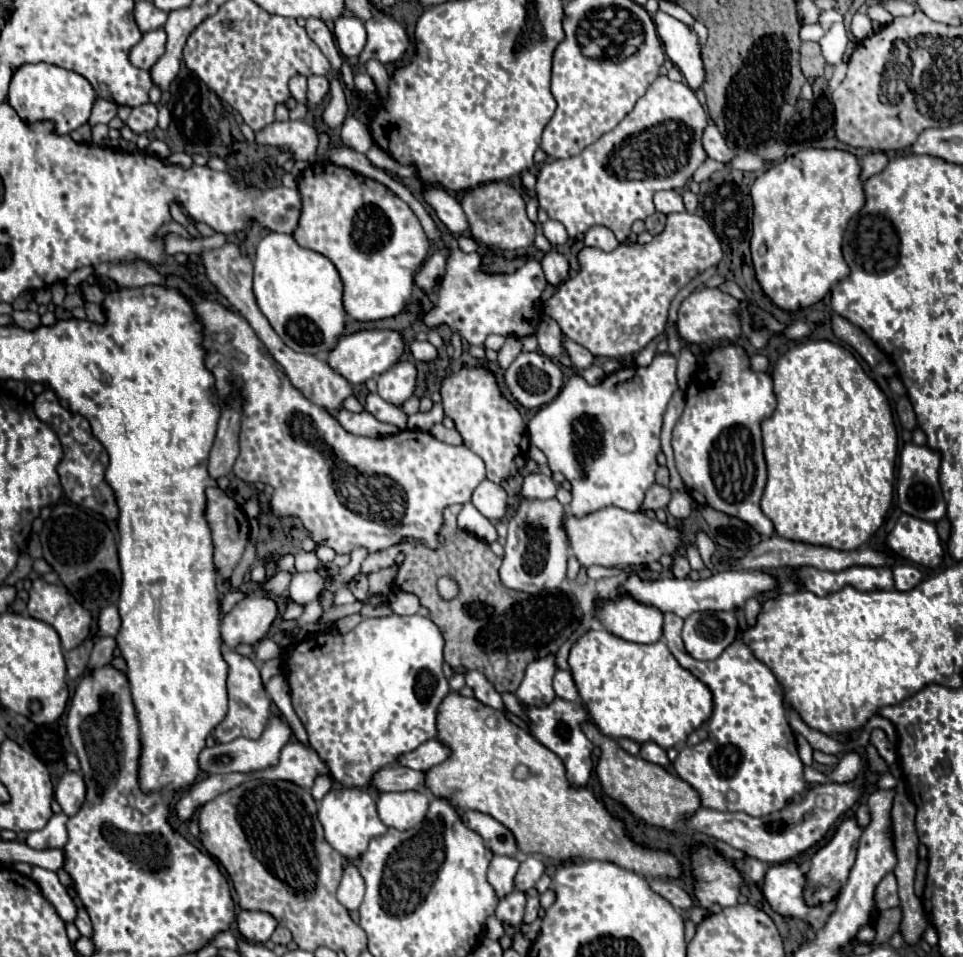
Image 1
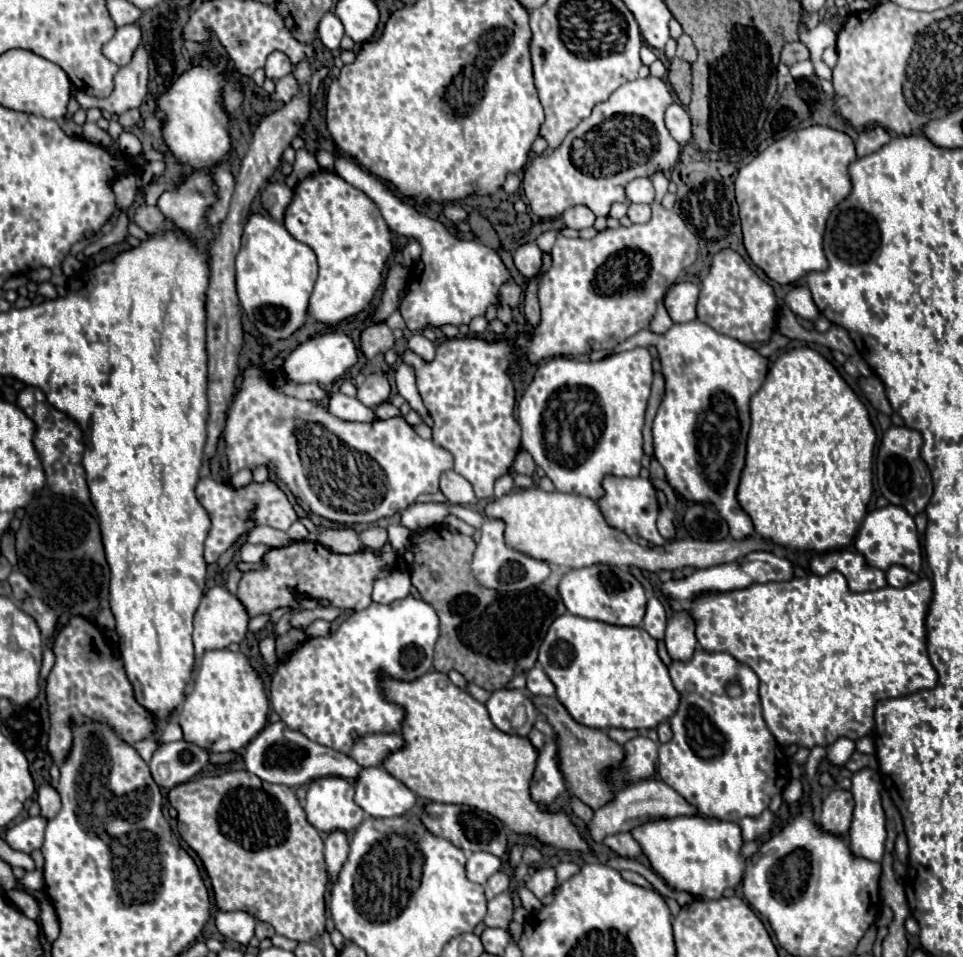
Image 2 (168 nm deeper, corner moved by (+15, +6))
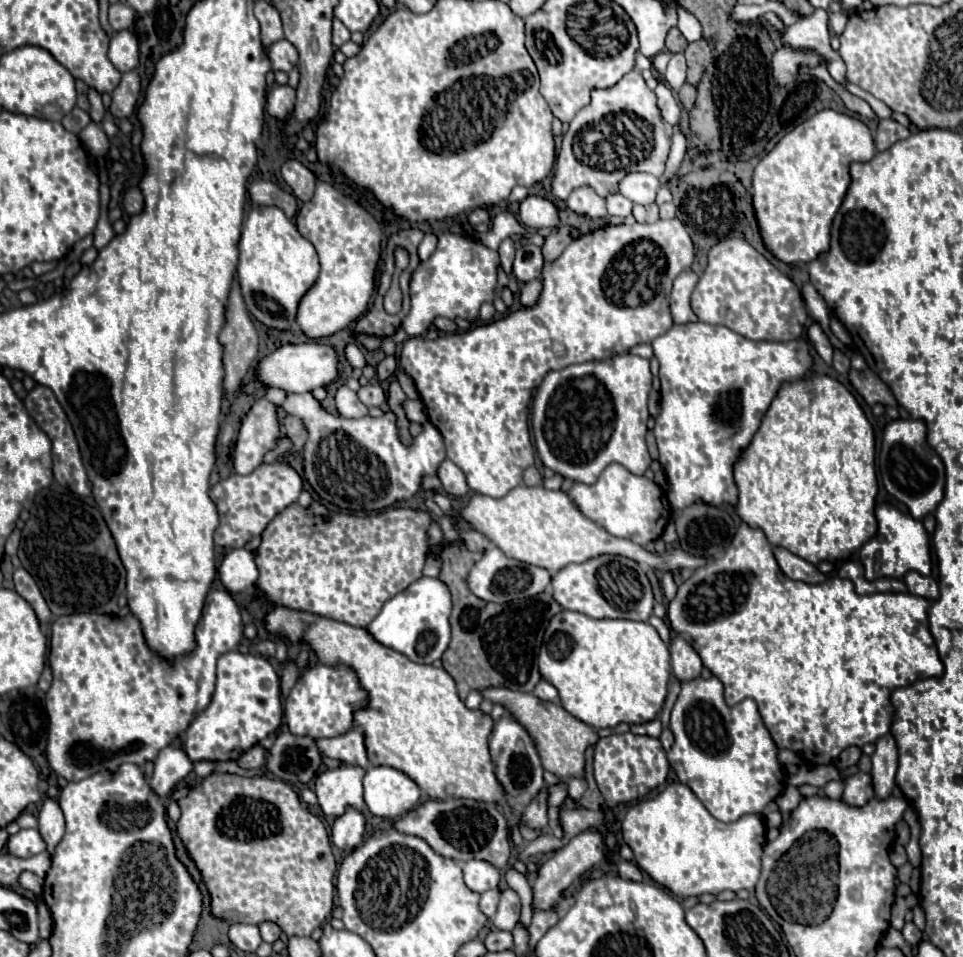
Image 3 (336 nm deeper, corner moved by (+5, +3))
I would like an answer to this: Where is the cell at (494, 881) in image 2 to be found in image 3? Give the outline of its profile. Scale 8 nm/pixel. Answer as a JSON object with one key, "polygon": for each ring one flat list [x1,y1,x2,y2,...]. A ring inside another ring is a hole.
{"polygon":[[496,888,496,890,488,890,488,892,484,892,482,898,480,898,480,908,482,908,482,912,484,912,488,918,492,918,492,916,496,914,498,902,500,902,500,890,498,890,498,888]]}

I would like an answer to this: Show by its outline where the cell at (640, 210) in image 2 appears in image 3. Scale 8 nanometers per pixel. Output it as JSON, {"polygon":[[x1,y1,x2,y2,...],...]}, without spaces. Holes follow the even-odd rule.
{"polygon":[[650,204,650,206,634,206,634,218,638,222,644,222,644,224,652,224,656,222,660,216,658,216,658,204]]}

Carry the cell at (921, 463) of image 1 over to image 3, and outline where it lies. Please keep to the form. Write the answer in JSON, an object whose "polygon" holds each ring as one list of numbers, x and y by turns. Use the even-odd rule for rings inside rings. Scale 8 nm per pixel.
{"polygon":[[896,420,886,426,878,456,878,470,884,488,908,506,916,520,934,512,944,496,944,464,926,442,926,424,922,420]]}

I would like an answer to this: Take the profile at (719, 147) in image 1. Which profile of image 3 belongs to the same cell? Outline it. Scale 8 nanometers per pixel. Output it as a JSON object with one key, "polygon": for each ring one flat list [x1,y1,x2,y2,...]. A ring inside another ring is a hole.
{"polygon":[[660,82,654,92,656,92,656,96,658,96,658,106,660,106,660,112,662,112,664,120,666,120,670,126,680,124,682,106,680,106,678,98,672,94,672,90]]}

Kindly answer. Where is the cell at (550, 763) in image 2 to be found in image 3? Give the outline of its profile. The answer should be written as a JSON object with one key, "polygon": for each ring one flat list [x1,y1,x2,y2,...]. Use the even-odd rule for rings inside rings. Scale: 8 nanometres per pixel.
{"polygon":[[544,786,538,796,528,804,522,820,532,828,548,828,548,786]]}

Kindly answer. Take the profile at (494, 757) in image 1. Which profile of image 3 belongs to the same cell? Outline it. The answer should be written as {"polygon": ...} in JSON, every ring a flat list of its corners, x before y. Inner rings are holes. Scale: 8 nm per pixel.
{"polygon":[[272,606,266,616,266,628,290,640,306,640,314,652,318,654,322,664,350,664,362,682,362,686,370,692,370,708,358,712,358,724,366,734,366,748,372,766,390,766,404,772,410,780,418,784,432,800,446,800,446,798,470,798,488,804,504,802,506,790,496,776,496,766,490,756,490,736,494,728,494,720,490,714,482,710,470,710,460,700,456,682,444,668,414,664,406,660,400,652,390,648,382,648,376,640,370,640,370,634,364,628,356,628,350,624,342,624,330,618,314,616,308,612,296,612,288,608]]}

